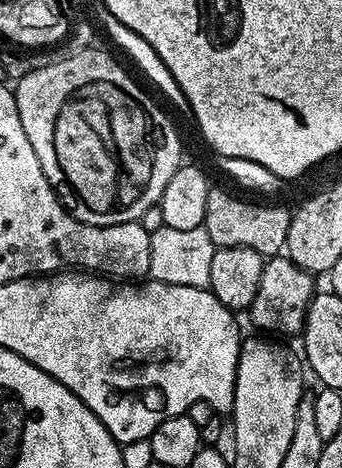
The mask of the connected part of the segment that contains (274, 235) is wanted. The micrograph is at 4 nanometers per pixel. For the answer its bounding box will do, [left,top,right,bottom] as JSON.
[203,187,292,259]

